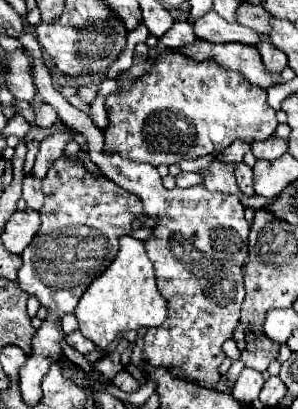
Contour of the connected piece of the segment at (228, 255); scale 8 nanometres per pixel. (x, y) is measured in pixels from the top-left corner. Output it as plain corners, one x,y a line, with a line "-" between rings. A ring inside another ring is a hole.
25,30
19,40
33,58
31,62
35,88
41,94
43,102
57,110
59,120
67,128
85,136
89,146
89,158
99,168
99,172
105,174
105,178
119,184
121,188
139,196
145,214
159,220
159,224
153,228
151,238
145,240
145,248
149,260
153,262
157,288
167,300
169,318
161,326
147,330
143,348
145,362
163,368
183,368
193,380
213,388
221,376
217,368
225,360
221,346
233,336
233,330
239,324
239,312
245,298
243,264
247,258
249,236
249,224
243,216
245,206
239,198
233,198
231,194
213,194
205,190
205,186
165,190
155,166
143,162
129,162
127,158
121,158
117,154
103,154
103,132
97,126
93,126
91,118
85,112
71,106
53,88
35,34

